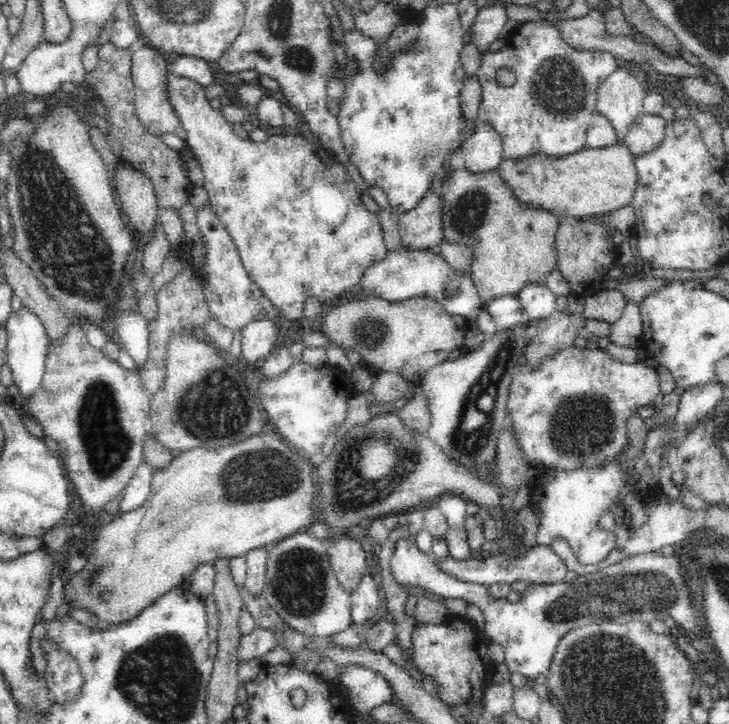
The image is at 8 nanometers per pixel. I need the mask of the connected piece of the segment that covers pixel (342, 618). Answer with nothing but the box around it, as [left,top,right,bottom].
[262,531,353,636]

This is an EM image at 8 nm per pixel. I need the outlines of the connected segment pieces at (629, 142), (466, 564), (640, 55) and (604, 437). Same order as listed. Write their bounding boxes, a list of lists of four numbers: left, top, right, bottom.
[[619,114,667,156],[436,545,568,586],[548,10,709,79],[506,348,661,470]]

